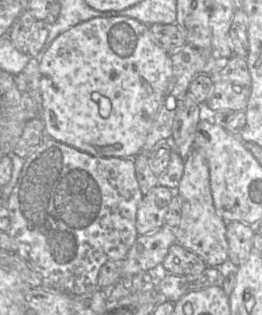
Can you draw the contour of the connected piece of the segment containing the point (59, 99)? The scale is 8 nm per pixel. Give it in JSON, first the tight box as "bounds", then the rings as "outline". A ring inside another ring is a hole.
{"bounds":[39,16,171,158],"outline":[[[128,16],[95,17],[59,34],[48,49],[43,54],[40,53],[39,70],[41,74],[40,91],[46,136],[93,156],[134,158],[142,150],[147,135],[156,119],[162,97],[171,76],[171,60],[169,53],[153,42],[148,25]]]}

